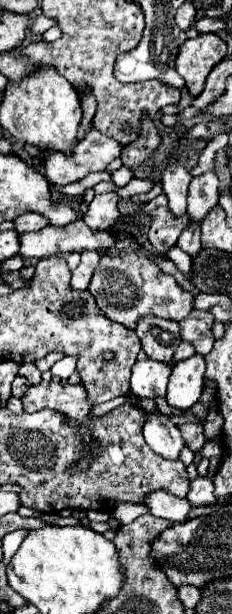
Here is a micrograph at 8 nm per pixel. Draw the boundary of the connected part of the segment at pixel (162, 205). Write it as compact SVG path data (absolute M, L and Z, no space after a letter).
M161 193L153 201L145 203L143 213L149 215L149 229L147 229L147 239L149 243L157 249L157 253L165 255L179 239L183 229L191 225L189 215L175 217L167 205L167 197Z

